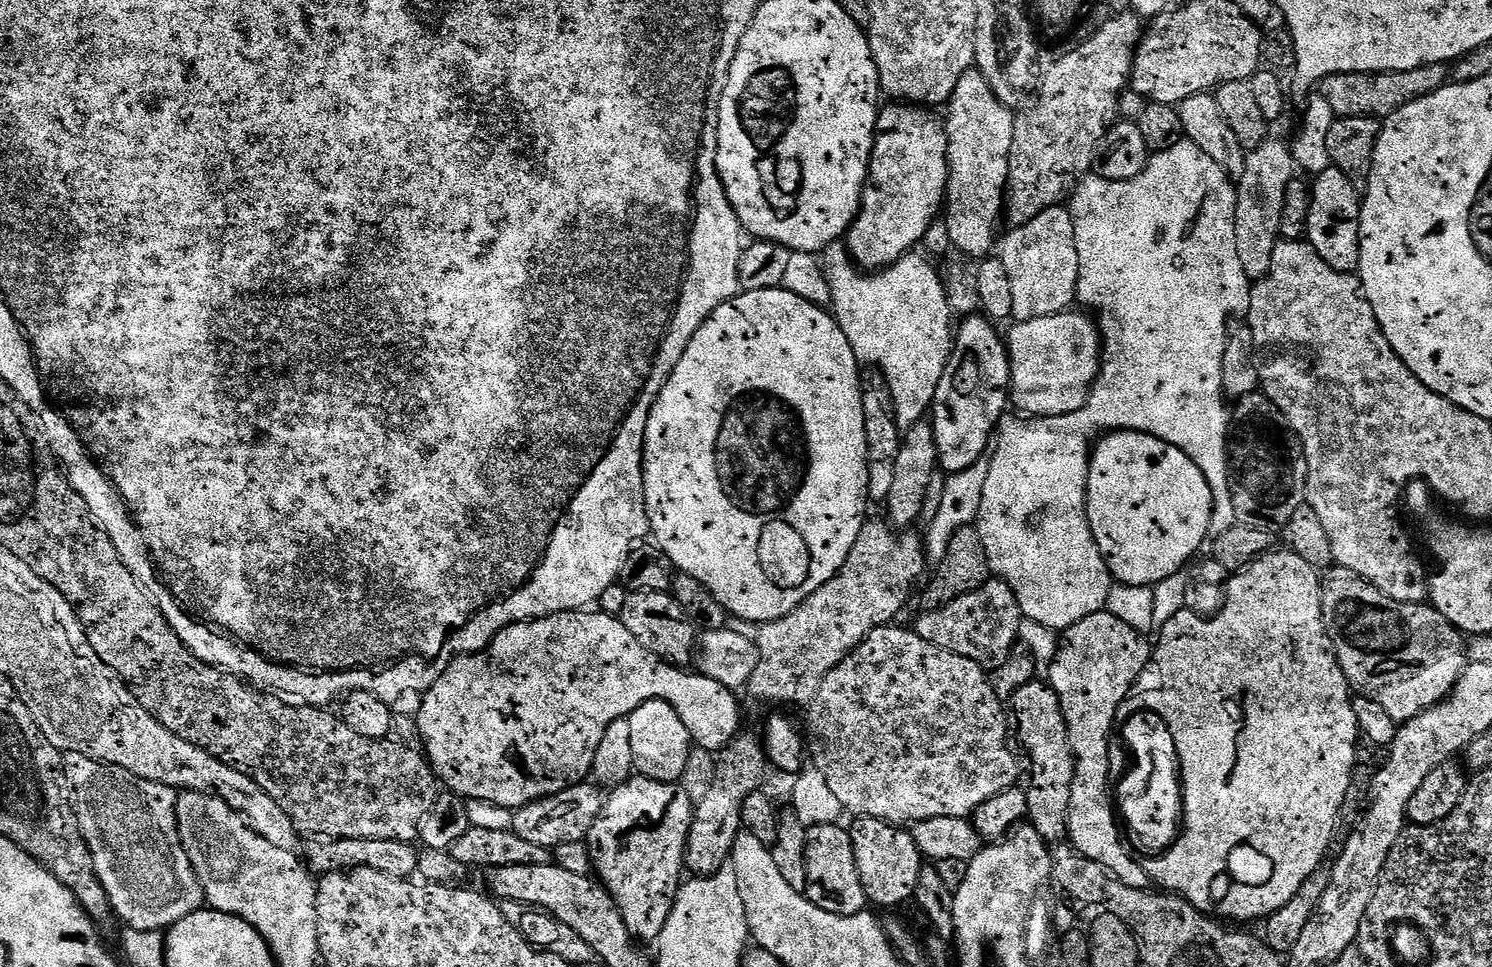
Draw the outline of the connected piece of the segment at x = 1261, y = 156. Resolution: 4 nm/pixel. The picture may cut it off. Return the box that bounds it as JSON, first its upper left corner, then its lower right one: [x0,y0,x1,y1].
[1236,138,1294,282]

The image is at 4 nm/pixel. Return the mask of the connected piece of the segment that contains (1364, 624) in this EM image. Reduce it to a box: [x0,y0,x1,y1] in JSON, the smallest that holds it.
[1320,566,1466,722]

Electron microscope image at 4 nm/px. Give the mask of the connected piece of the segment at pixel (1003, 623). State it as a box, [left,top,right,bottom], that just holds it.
[914,578,1025,670]

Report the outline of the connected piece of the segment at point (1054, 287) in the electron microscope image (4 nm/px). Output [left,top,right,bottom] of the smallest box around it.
[998,206,1080,321]

